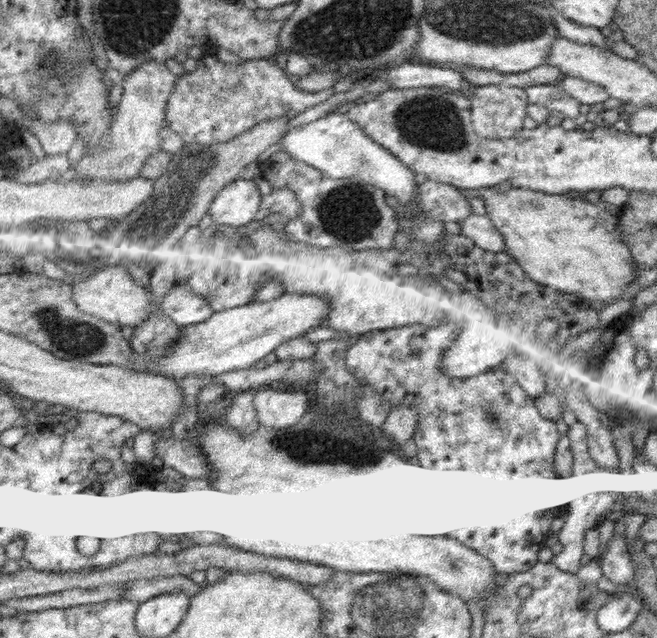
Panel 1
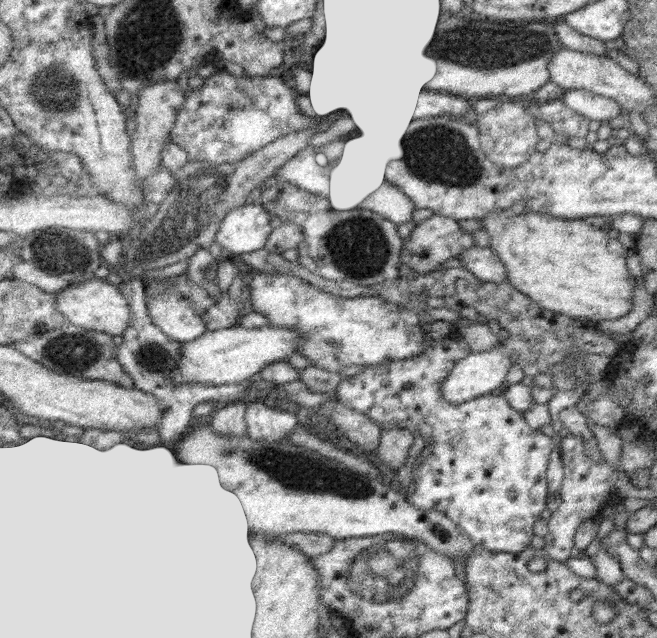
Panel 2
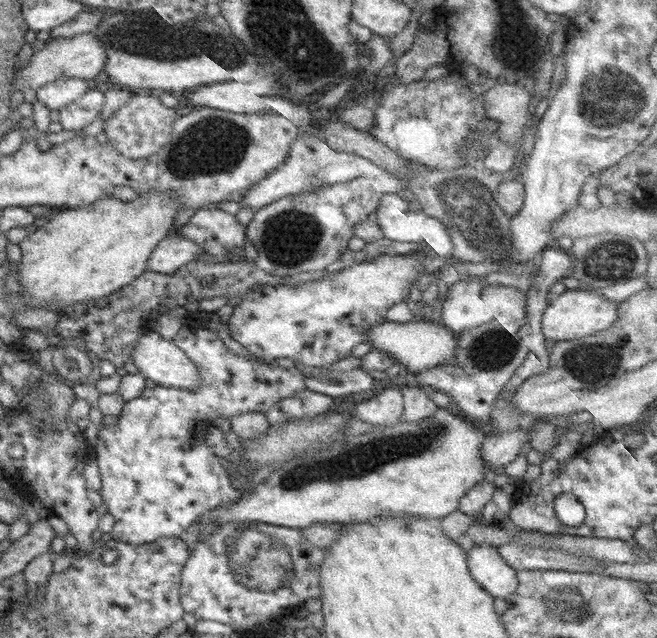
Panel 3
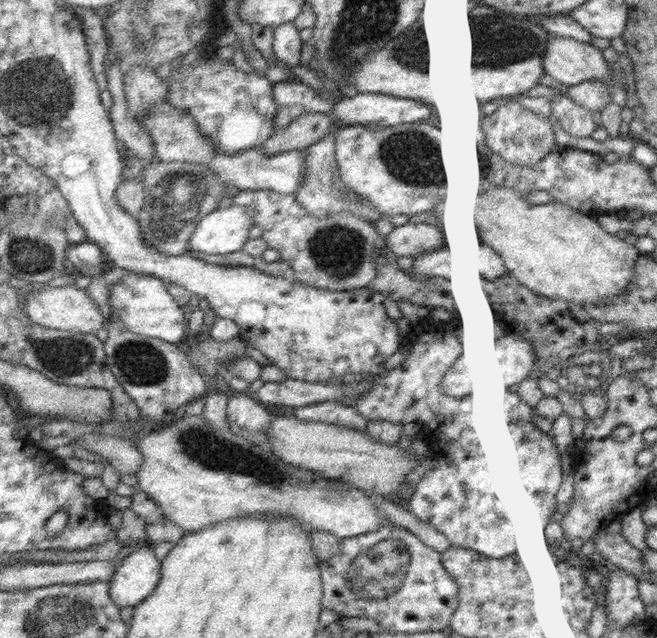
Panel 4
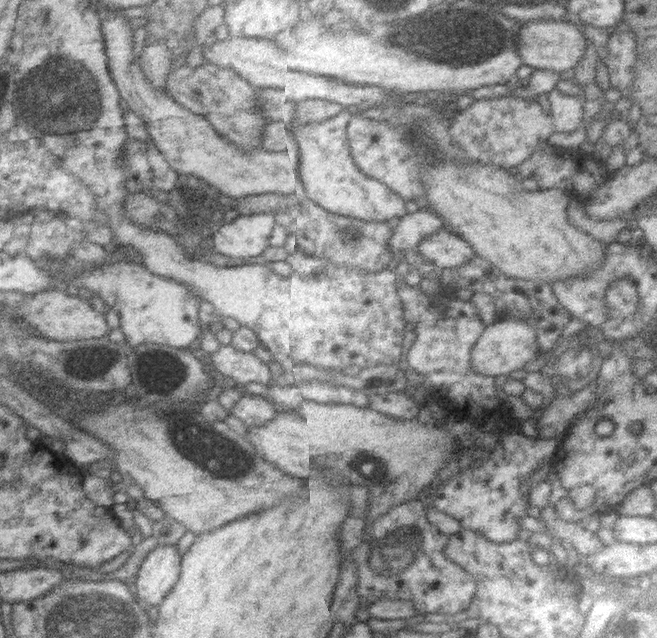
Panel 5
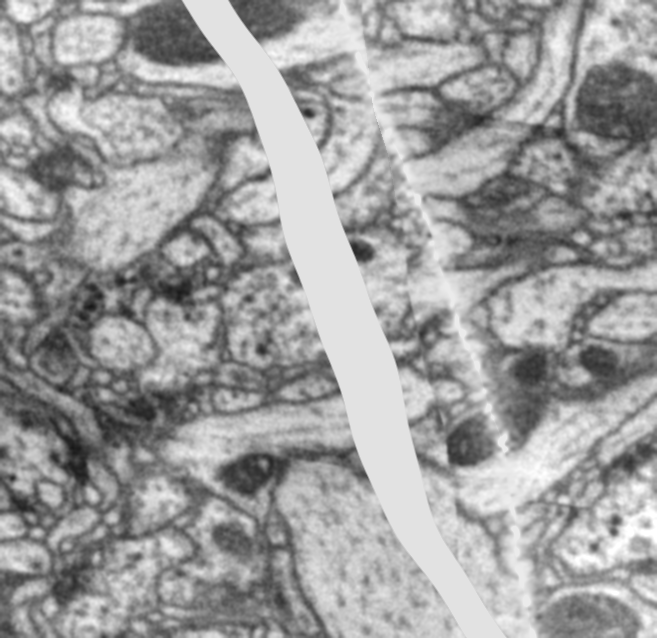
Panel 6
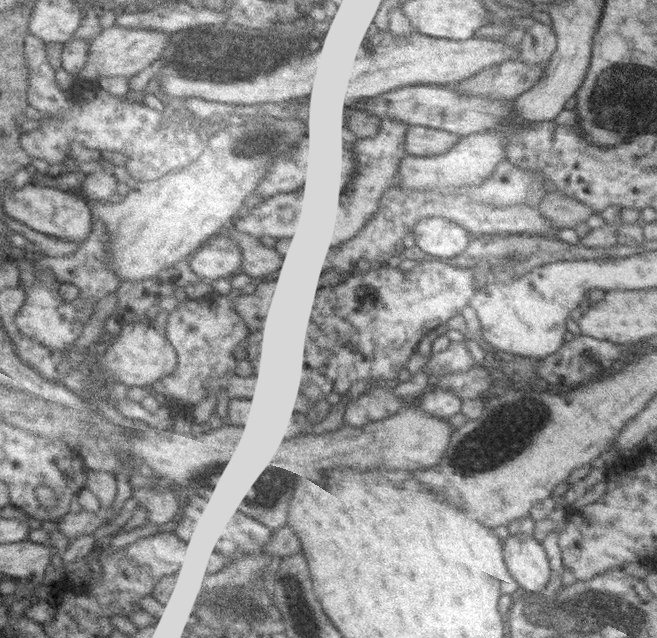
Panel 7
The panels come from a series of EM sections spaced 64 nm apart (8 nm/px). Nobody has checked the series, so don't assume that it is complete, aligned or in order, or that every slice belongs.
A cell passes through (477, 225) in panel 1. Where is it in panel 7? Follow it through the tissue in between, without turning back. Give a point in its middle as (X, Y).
(217, 259)

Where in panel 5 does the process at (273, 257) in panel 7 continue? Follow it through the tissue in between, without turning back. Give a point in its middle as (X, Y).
(412, 230)

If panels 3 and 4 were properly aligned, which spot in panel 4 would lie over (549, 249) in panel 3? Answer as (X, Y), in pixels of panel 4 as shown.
(93, 245)

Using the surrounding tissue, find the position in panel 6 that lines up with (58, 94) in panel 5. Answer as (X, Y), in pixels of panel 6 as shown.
(619, 99)

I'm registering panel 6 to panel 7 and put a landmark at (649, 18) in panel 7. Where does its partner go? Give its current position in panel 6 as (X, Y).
(633, 21)

